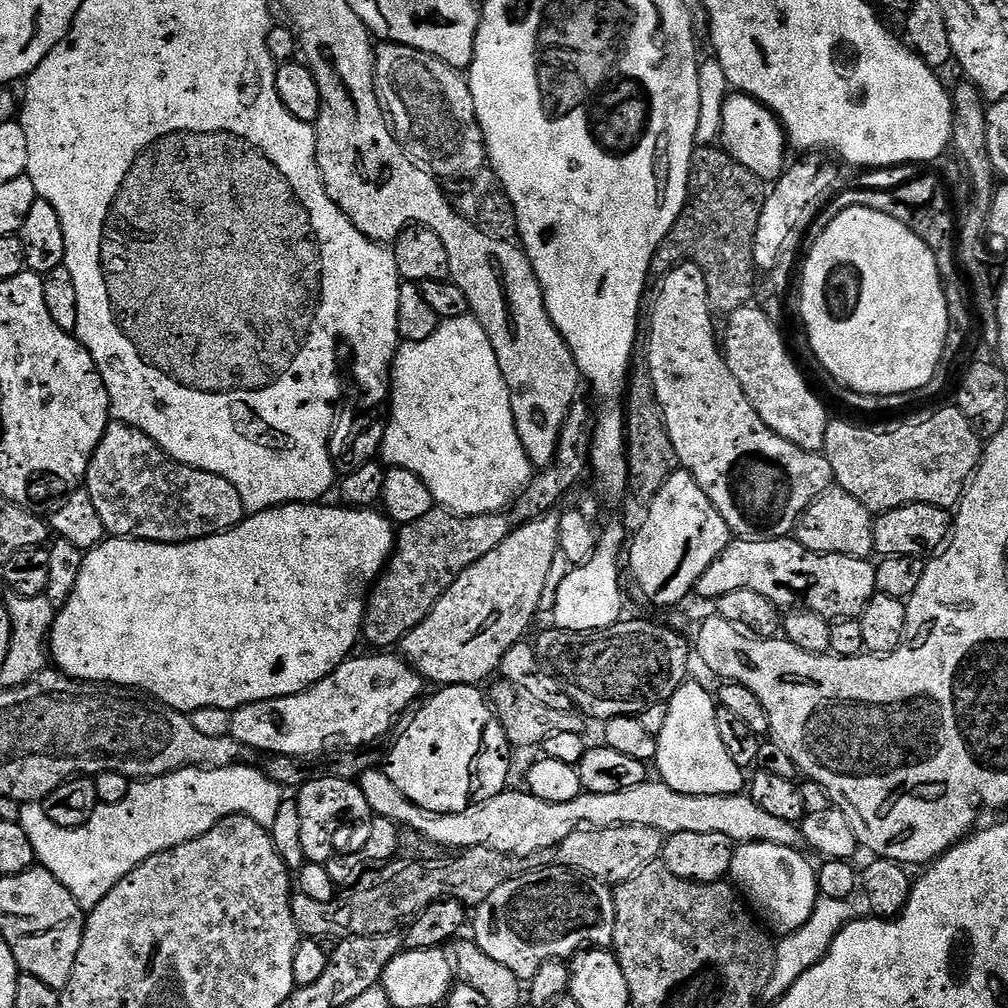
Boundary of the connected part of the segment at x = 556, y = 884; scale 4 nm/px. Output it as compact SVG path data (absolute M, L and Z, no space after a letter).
M545 866L535 872L523 872L508 880L486 902L478 905L474 912L473 928L476 944L494 962L502 962L506 970L514 970L514 974L521 982L530 982L534 974L538 974L538 966L547 960L563 960L589 948L612 948L614 938L614 898L609 885L593 880L587 876L573 872L571 868L563 866Z

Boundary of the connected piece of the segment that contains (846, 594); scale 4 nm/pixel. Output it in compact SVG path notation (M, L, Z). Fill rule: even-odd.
M743 538L733 539L731 544L726 546L726 550L722 550L722 554L718 558L714 558L714 562L710 562L710 566L706 566L706 574L702 574L702 578L698 578L694 589L695 595L701 596L704 600L715 602L722 598L722 594L730 594L730 590L754 590L754 594L762 594L762 598L770 598L770 602L776 608L781 610L792 610L797 607L796 604L801 600L803 607L809 612L817 612L820 616L828 617L829 621L835 622L841 618L859 617L860 611L866 606L866 602L870 602L870 598L875 596L876 590L876 569L871 559L859 560L853 556L843 556L842 554L818 554L814 550L806 550L806 546L802 546L795 538L781 538L778 540L745 540Z

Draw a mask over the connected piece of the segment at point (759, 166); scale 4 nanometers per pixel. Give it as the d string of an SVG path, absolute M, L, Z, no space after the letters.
M743 94L729 95L722 106L722 130L719 143L728 155L733 156L750 174L765 182L775 182L784 174L784 148L786 137L779 118L762 102Z

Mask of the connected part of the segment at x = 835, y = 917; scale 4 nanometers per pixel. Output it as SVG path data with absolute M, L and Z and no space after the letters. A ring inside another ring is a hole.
M821 897L816 901L814 912L807 919L806 925L781 937L776 943L774 973L770 976L769 985L763 991L761 999L768 1004L780 1000L794 984L812 966L824 959L837 934L853 919L853 905L846 900Z

